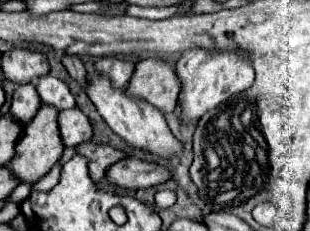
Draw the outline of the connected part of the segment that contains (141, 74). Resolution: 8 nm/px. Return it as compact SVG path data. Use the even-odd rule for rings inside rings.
M145 59L135 65L135 73L127 85L127 95L145 99L163 113L171 113L177 107L179 81L171 65L159 59Z

